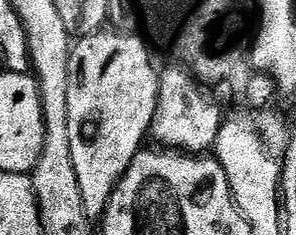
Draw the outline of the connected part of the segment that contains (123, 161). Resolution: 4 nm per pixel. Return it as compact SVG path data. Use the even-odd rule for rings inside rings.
M114 33L104 44L90 35L73 46L70 54L70 82L68 83L68 137L72 143L72 164L80 179L80 195L84 195L84 207L91 219L98 219L106 212L110 196L117 188L122 176L134 161L134 156L143 148L142 140L148 137L154 112L158 106L158 84L160 77L150 73L150 68L140 68L131 45L123 33Z

